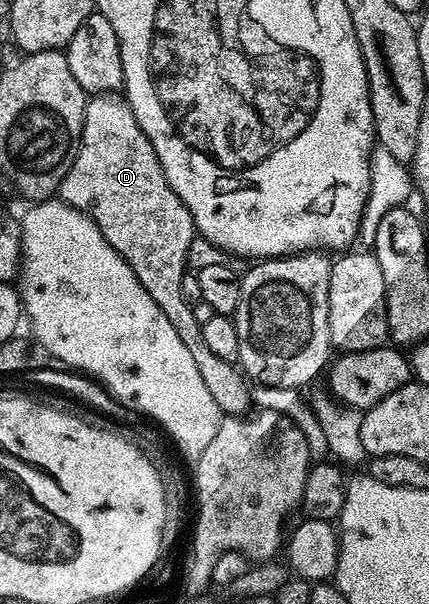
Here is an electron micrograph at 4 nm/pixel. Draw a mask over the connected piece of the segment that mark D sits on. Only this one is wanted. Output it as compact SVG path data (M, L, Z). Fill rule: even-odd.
M123 93L93 94L85 101L80 150L76 154L70 172L66 172L58 194L66 205L72 206L75 210L85 211L88 217L94 220L94 224L98 224L102 236L106 236L108 243L123 256L126 264L130 264L142 288L146 288L146 292L154 296L154 304L158 304L158 308L166 312L166 320L170 320L174 332L178 332L182 344L186 344L194 365L198 367L198 372L202 372L202 381L209 389L210 396L214 396L214 400L220 405L221 411L228 416L243 416L249 413L254 406L249 379L237 363L218 360L218 356L210 352L206 339L202 337L202 328L194 317L193 303L188 302L182 292L182 276L190 270L188 265L190 244L198 236L196 225L186 204L182 204L174 188L170 188L162 172L162 164L154 152L154 144L150 144L146 132L142 132Z

